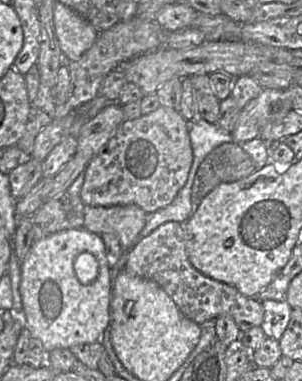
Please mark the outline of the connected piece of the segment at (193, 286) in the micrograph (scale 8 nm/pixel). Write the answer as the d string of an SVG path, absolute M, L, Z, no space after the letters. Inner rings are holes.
M166 222L140 239L127 253L124 270L131 275L156 282L172 298L179 310L198 323L230 315L241 332L261 326L264 321L262 303L247 297L235 287L214 280L198 271L189 261L184 239L184 226L179 222Z

